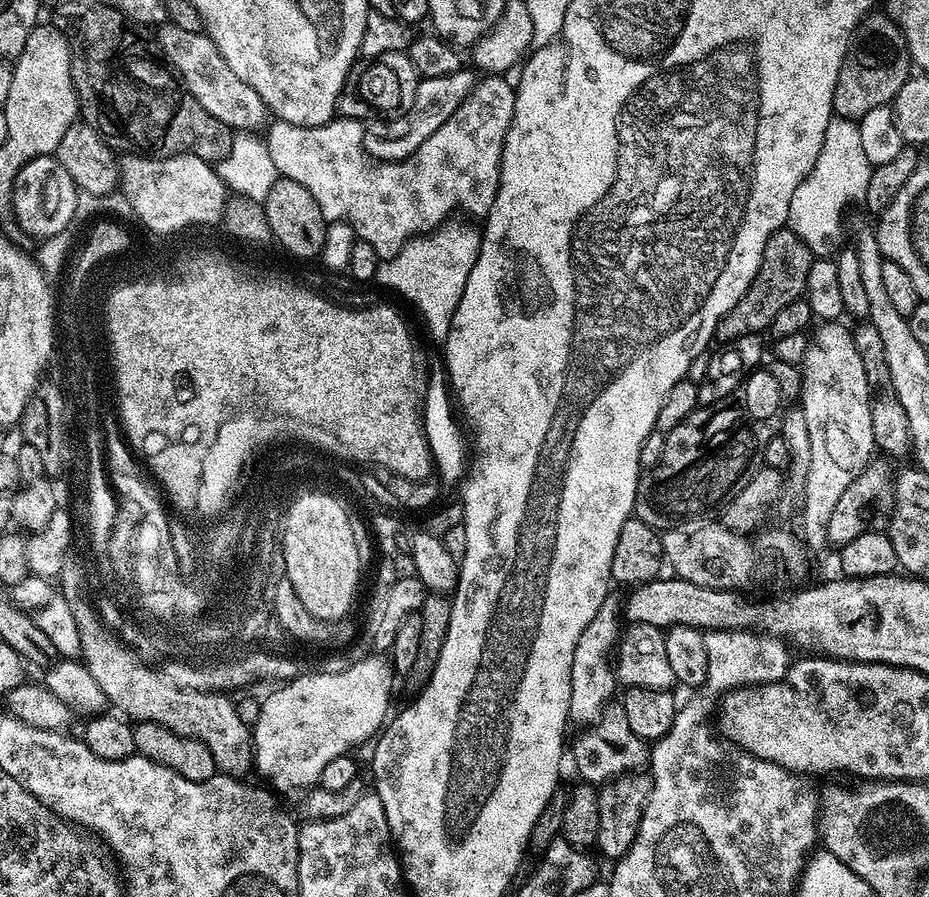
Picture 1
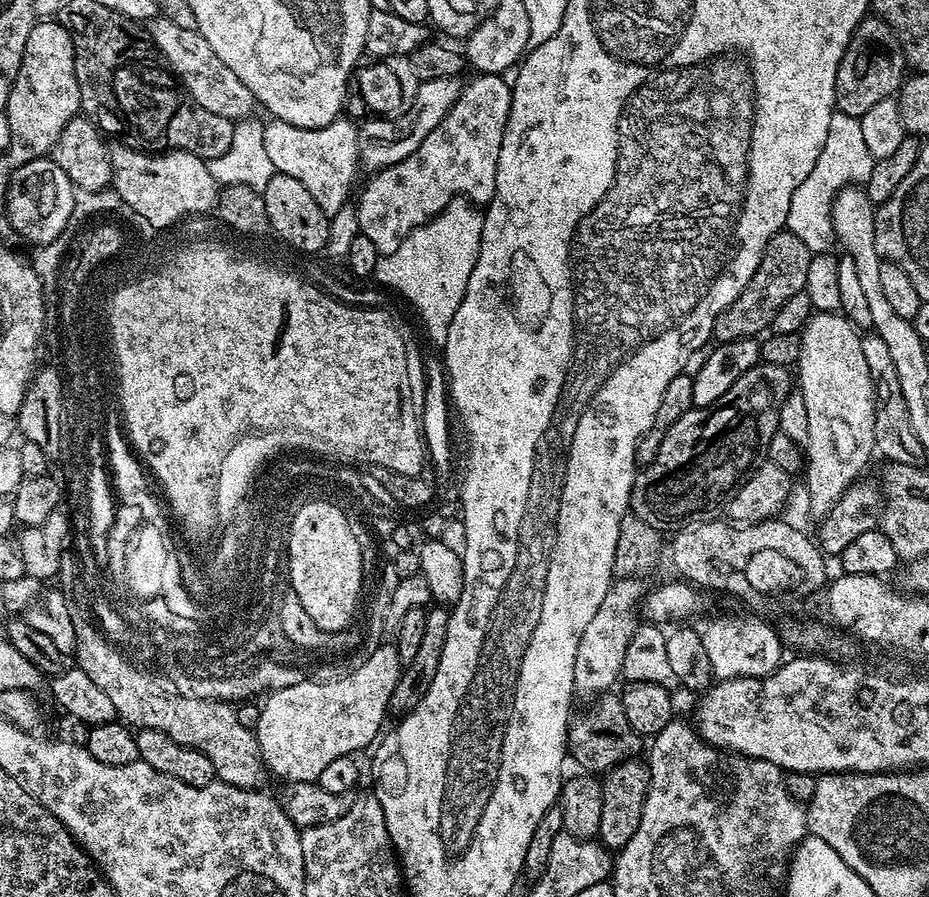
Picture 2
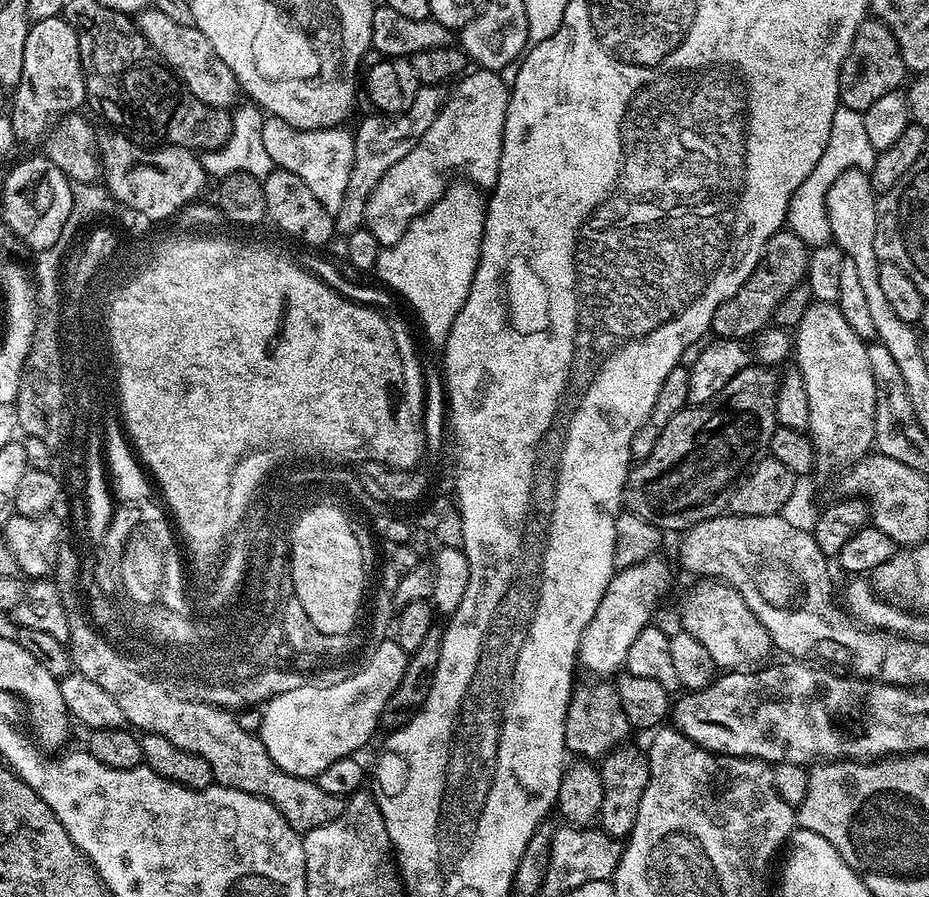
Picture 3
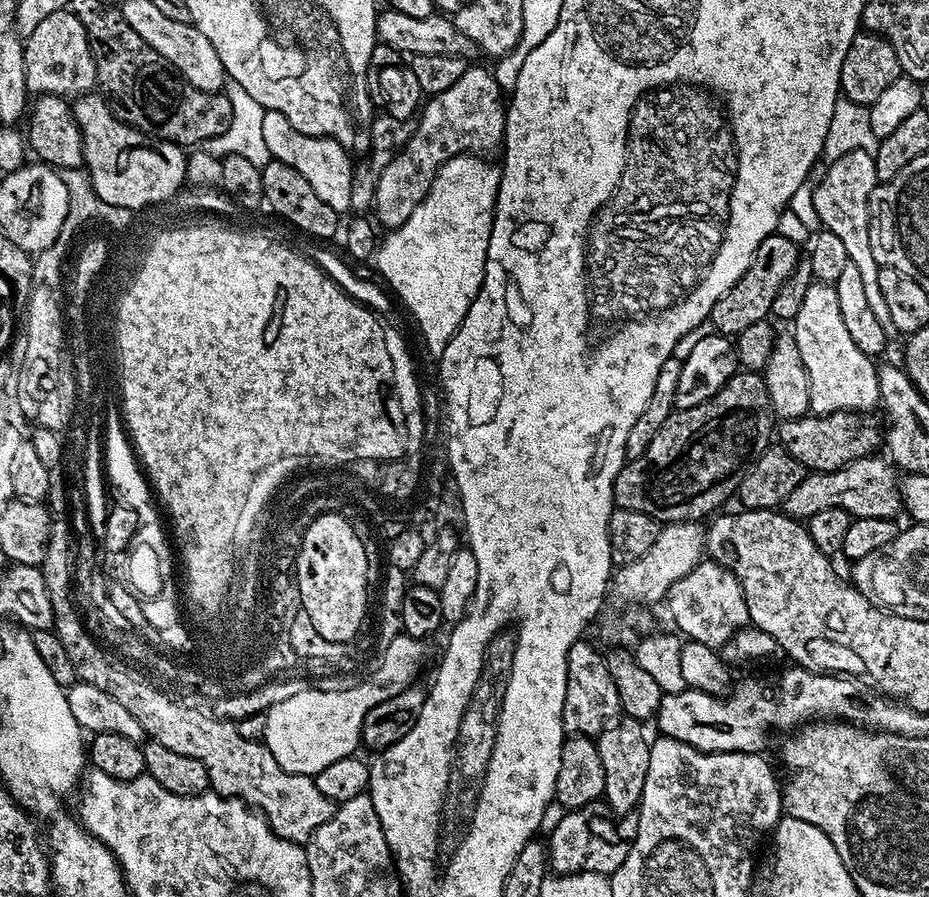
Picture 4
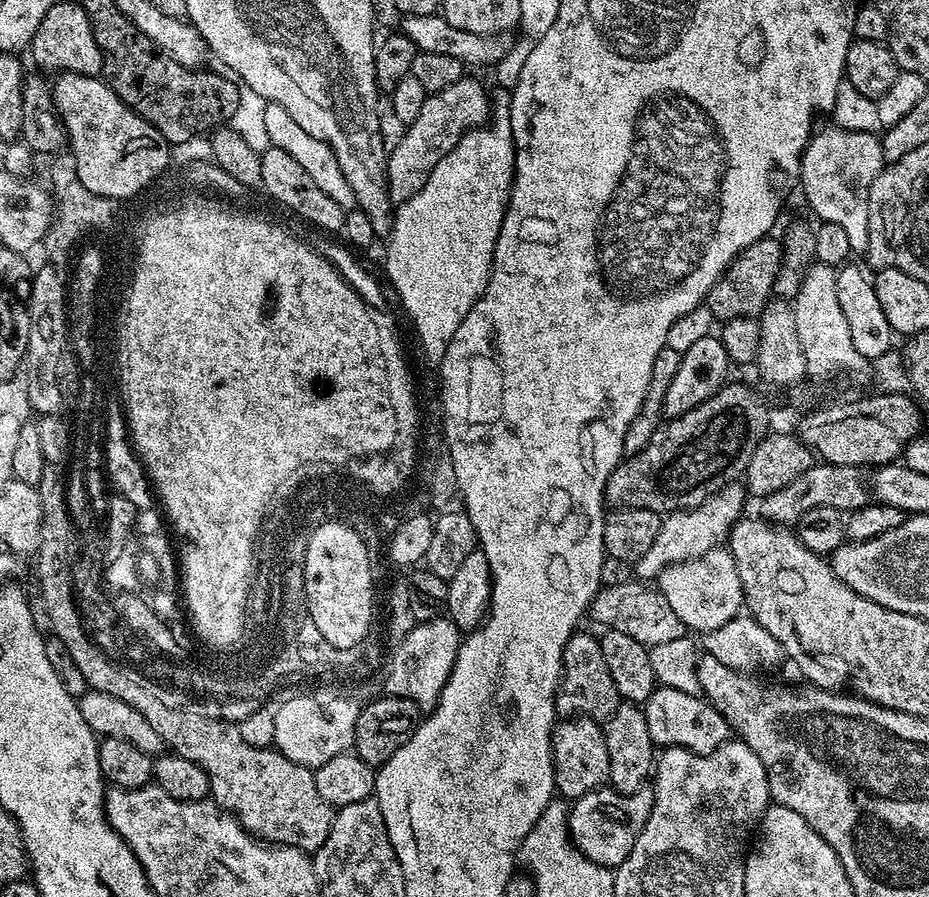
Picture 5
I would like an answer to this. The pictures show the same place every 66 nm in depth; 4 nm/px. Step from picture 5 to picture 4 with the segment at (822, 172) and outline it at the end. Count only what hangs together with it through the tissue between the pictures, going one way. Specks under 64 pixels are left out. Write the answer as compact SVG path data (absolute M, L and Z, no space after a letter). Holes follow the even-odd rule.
M851 152L842 154L842 158L827 165L824 177L815 181L812 190L814 210L818 210L821 225L830 234L835 234L844 243L848 263L858 266L862 283L866 286L866 299L870 301L870 310L882 322L885 329L891 329L890 313L886 310L886 301L882 298L882 289L878 287L880 263L874 258L870 246L870 194L878 183L874 170L874 155L870 152Z

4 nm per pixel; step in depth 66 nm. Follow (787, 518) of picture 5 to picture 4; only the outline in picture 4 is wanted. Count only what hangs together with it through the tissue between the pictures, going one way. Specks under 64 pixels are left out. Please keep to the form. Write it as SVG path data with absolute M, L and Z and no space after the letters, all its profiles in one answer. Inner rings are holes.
M883 455L863 456L833 472L809 471L798 486L794 486L782 505L783 511L794 520L807 521L809 516L818 514L818 510L841 508L853 518L899 517L902 512L898 472Z

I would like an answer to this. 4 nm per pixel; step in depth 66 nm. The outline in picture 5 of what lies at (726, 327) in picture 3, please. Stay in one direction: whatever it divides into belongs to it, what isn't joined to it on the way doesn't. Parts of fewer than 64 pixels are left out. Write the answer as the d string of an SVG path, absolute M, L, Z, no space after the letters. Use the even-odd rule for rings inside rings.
M765 238L746 246L733 260L732 265L720 275L720 280L710 290L706 307L710 310L713 321L723 322L734 318L759 317L773 299L772 287L774 278L778 278L778 270L782 262L781 241Z

